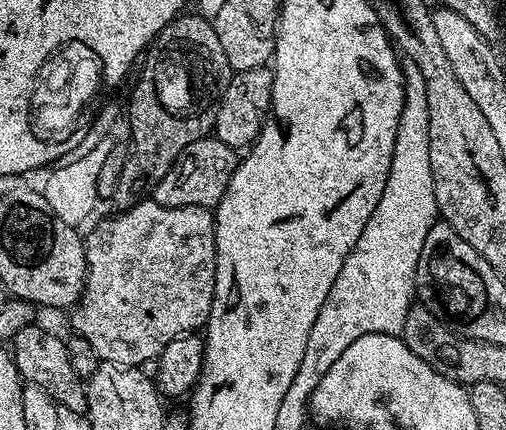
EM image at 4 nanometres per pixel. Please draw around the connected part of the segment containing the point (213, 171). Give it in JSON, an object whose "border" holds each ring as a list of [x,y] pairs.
{"border":[[[217,138],[192,142],[178,155],[176,162],[168,170],[168,174],[160,178],[160,182],[154,187],[152,198],[160,206],[169,208],[200,206],[213,209],[220,202],[228,186],[230,176],[234,173],[235,163],[235,149],[229,148]]]}

